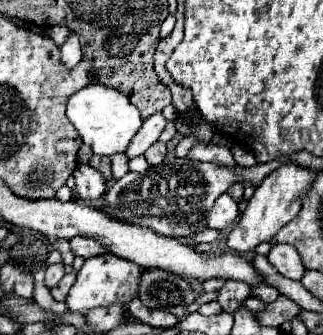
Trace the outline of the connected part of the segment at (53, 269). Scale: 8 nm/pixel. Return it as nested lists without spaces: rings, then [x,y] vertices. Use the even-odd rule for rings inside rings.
[[[50,264],[46,270],[46,286],[54,288],[62,276],[64,276],[64,264]]]

